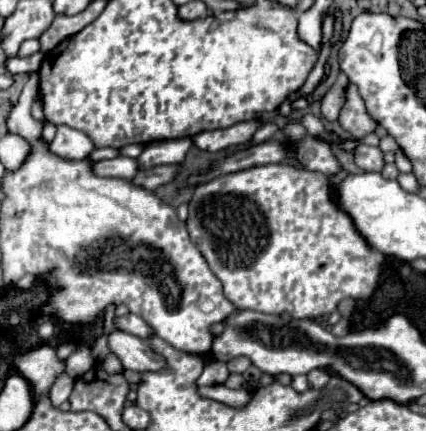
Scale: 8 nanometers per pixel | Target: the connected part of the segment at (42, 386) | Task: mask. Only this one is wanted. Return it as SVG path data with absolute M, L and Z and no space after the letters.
M41 345L21 353L17 357L17 373L31 385L33 399L39 401L43 393L49 393L61 373L65 373L65 361L59 359L57 347Z

